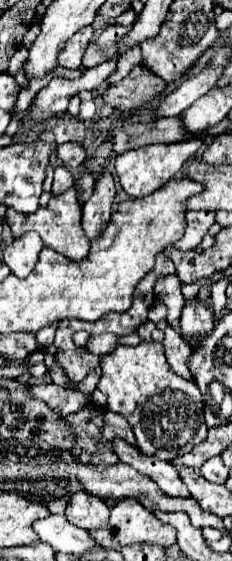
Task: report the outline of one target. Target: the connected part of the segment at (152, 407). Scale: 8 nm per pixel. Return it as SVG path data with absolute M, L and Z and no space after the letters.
M140 342L138 346L116 346L112 354L102 356L100 366L102 366L102 378L98 390L108 398L106 408L110 412L122 414L128 420L140 452L144 452L146 456L158 456L160 460L174 460L206 440L208 426L204 424L204 402L200 390L194 382L184 380L168 366L164 346L160 342Z

